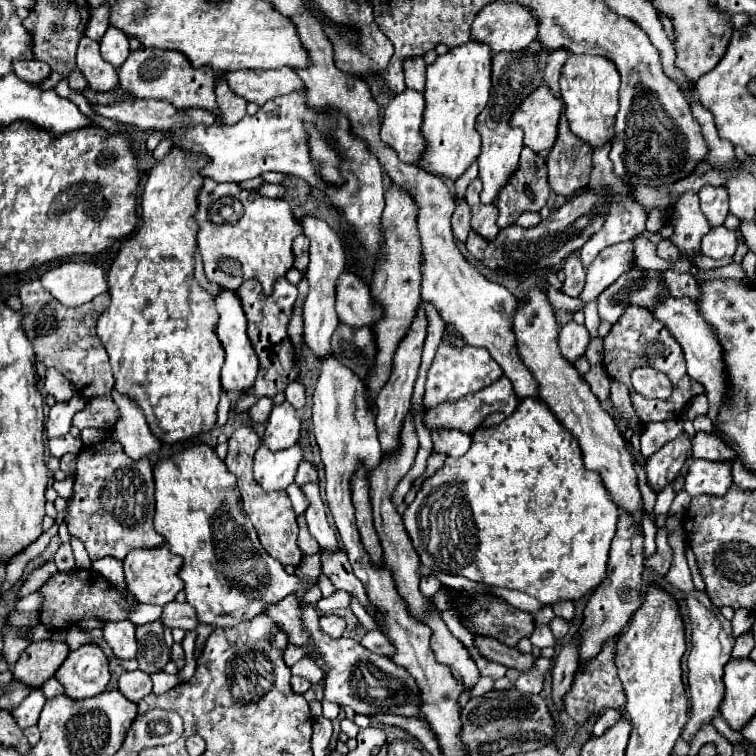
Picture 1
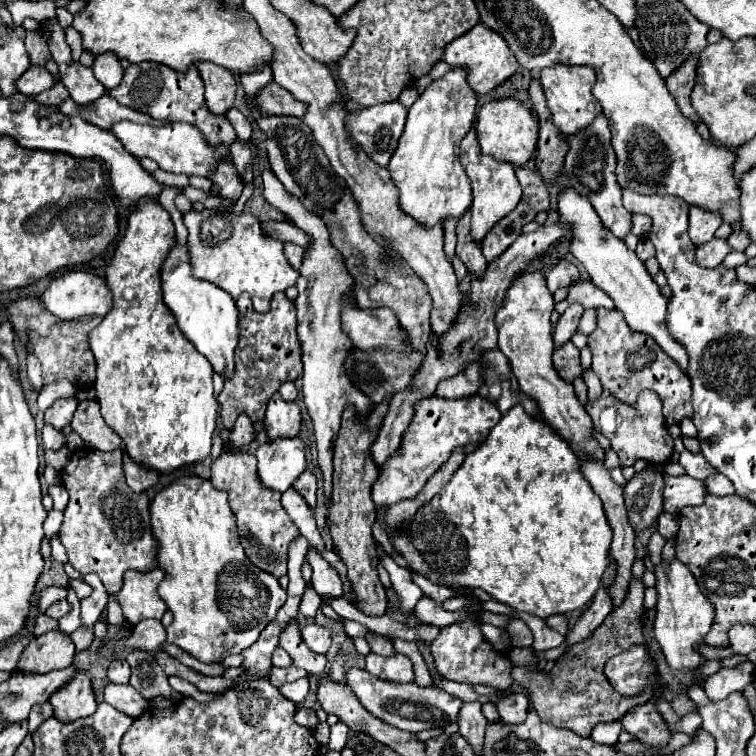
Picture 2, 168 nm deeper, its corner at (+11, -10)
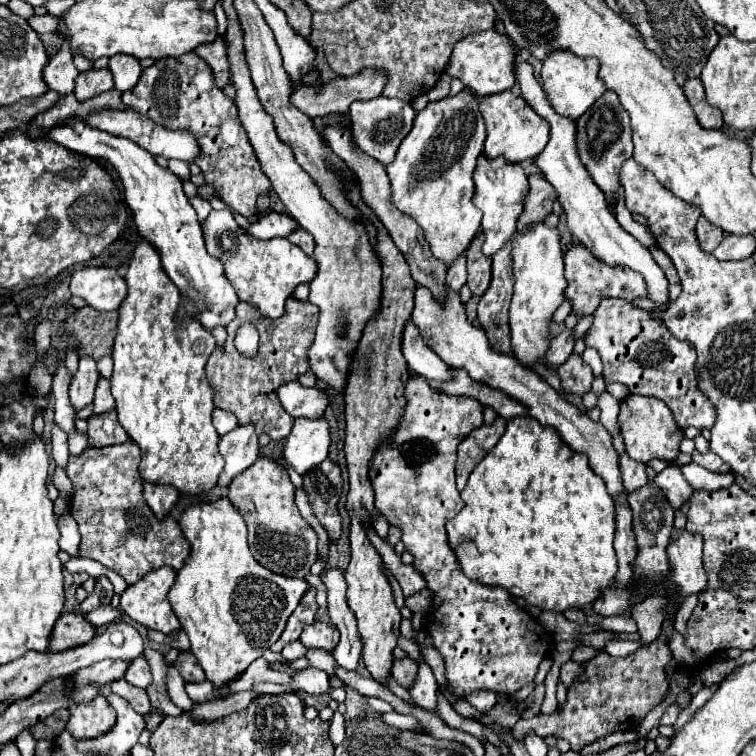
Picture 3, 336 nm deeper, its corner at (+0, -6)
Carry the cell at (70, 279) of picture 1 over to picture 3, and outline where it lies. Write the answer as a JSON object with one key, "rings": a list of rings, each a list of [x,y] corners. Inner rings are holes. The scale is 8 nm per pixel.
{"rings":[[[83,267],[71,275],[69,289],[97,311],[117,311],[127,295],[125,279],[113,267]]]}

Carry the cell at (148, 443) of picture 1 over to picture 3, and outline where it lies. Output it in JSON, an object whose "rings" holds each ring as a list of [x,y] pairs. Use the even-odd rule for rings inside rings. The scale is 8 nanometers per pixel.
{"rings":[[[145,483],[145,501],[149,507],[155,511],[155,515],[161,519],[171,507],[175,505],[179,497],[179,491],[171,485],[155,485],[155,483]]]}

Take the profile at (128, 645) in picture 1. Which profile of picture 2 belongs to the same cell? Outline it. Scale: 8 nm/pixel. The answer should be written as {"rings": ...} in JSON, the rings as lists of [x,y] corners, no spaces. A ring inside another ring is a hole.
{"rings":[[[112,661],[112,665],[108,667],[108,679],[112,683],[128,683],[130,681],[130,667],[128,667],[128,663]]]}

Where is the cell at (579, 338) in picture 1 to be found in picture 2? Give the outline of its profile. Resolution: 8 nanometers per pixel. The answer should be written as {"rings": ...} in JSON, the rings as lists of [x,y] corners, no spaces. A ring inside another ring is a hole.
{"rings":[[[566,343],[564,347],[554,351],[554,367],[558,371],[558,375],[572,383],[576,377],[582,375],[582,367],[580,367],[580,351],[574,347],[574,343]]]}

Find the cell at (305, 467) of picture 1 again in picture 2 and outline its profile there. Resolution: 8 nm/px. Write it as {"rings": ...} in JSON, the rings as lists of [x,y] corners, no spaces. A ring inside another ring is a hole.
{"rings":[[[304,471],[292,487],[306,499],[310,509],[316,507],[316,489],[318,489],[318,483],[316,483],[316,477],[310,471]]]}

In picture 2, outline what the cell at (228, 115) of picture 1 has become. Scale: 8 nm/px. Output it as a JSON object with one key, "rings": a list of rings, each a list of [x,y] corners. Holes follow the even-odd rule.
{"rings":[[[196,61],[194,63],[200,71],[200,77],[206,85],[206,103],[216,115],[224,115],[234,105],[236,95],[236,79],[234,75],[214,63]]]}

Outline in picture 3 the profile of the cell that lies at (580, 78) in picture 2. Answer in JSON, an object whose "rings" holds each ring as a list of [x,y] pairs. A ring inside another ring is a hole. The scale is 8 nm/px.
{"rings":[[[553,51],[551,55],[547,55],[543,61],[541,79],[553,109],[567,119],[579,119],[579,115],[591,109],[593,103],[605,93],[605,83],[599,79],[597,73],[599,73],[597,59],[581,59],[571,51]]]}

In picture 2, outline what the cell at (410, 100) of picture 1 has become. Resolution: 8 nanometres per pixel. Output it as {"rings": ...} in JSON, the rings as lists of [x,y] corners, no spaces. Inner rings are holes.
{"rings":[[[398,101],[348,111],[346,127],[354,143],[380,167],[386,167],[402,135],[406,107]]]}

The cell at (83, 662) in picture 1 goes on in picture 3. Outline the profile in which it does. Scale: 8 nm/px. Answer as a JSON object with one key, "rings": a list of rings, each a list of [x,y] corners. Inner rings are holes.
{"rings":[[[103,695],[91,699],[91,703],[75,703],[69,707],[71,717],[67,721],[67,731],[77,739],[91,739],[109,731],[115,723],[115,709],[107,703]]]}

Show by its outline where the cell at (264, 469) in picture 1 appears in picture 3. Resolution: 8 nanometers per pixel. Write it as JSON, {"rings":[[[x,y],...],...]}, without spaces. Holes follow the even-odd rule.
{"rings":[[[295,419],[295,425],[285,439],[281,459],[303,477],[327,459],[329,443],[331,439],[325,419]]]}

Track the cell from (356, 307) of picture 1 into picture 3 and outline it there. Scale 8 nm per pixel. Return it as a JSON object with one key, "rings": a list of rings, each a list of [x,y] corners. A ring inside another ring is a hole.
{"rings":[[[407,321],[407,327],[403,329],[403,341],[401,341],[403,357],[415,373],[419,373],[425,379],[433,381],[447,381],[451,377],[451,367],[445,365],[433,351],[427,347],[423,337],[419,335],[419,329],[415,323]]]}

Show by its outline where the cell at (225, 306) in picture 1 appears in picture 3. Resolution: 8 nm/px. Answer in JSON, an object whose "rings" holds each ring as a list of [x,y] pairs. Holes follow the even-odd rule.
{"rings":[[[65,119],[63,123],[59,123],[59,127],[47,131],[45,137],[67,147],[73,153],[87,155],[93,159],[107,159],[115,167],[123,181],[125,201],[133,211],[135,225],[141,237],[155,245],[161,255],[161,265],[165,273],[175,283],[179,293],[195,305],[197,321],[209,331],[219,325],[227,327],[235,319],[235,307],[239,303],[239,297],[233,285],[227,281],[221,261],[211,257],[205,249],[203,231],[197,221],[197,213],[183,191],[183,181],[169,169],[159,167],[153,155],[143,151],[143,147],[137,147],[137,143],[131,143],[131,139],[99,131],[87,125],[83,119]]]}

